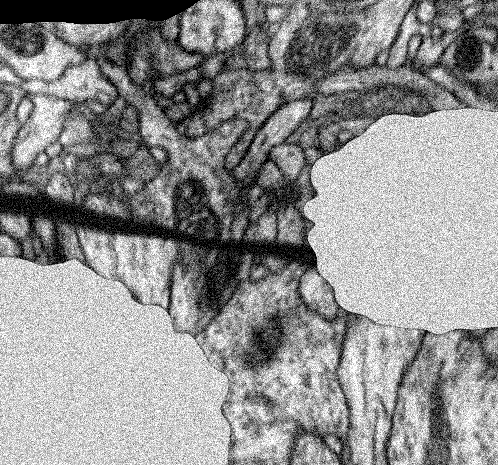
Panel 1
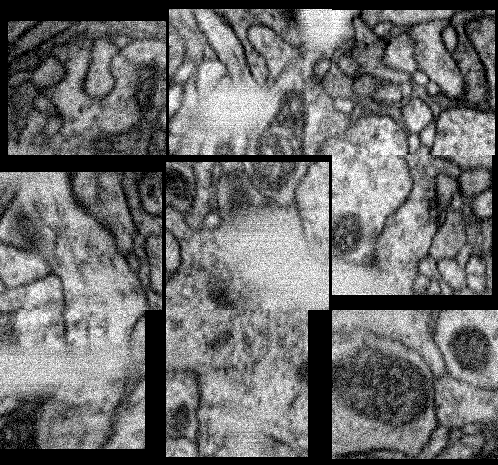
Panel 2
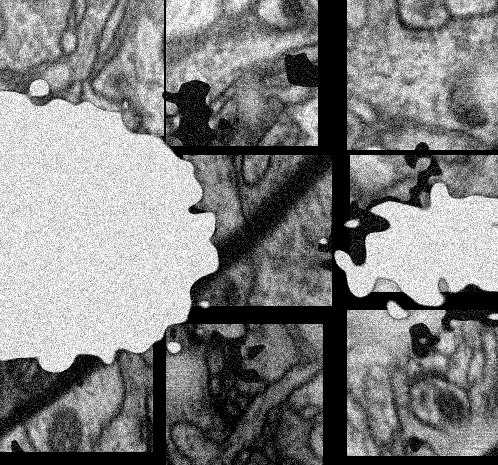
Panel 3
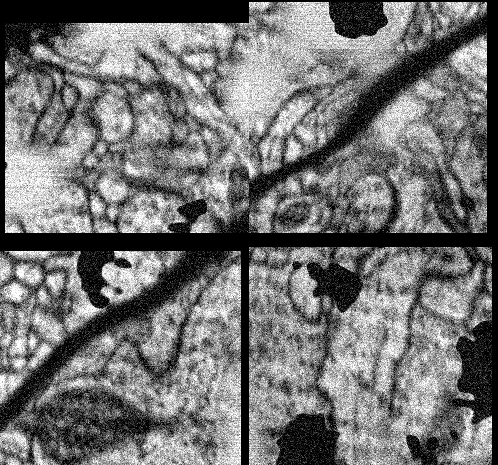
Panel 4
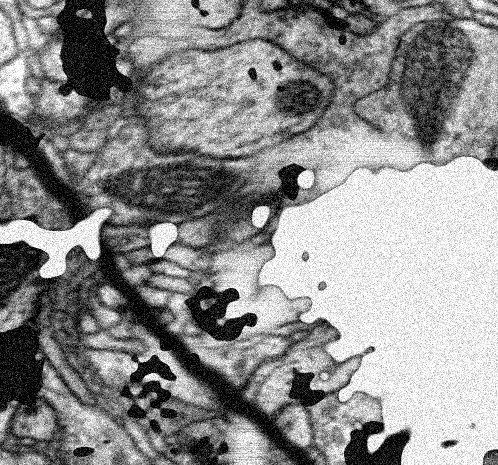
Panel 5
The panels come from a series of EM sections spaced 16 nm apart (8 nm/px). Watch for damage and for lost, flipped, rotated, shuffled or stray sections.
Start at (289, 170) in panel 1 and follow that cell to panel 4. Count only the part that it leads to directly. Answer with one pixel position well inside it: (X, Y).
(306, 134)

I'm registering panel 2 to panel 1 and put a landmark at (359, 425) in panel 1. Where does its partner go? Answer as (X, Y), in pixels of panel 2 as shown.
(112, 343)

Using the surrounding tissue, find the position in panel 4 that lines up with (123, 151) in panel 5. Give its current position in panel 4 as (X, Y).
(213, 188)

